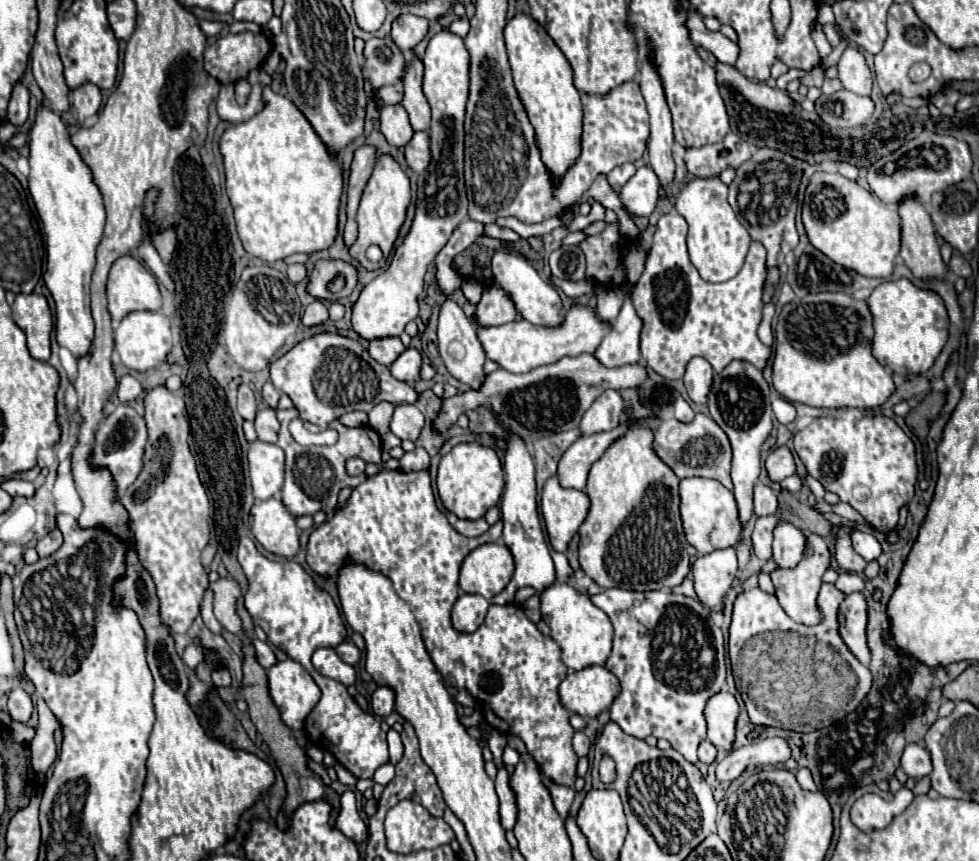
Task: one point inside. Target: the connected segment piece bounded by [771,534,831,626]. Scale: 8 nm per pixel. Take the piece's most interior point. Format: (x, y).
(797, 590)

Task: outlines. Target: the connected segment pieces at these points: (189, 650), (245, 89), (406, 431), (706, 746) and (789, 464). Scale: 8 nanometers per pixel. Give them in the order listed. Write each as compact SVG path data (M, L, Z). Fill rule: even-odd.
M191 644L183 652L183 664L187 668L195 668L203 660L203 648L199 644Z
M239 80L235 84L235 94L237 94L237 104L239 106L245 106L247 98L249 98L249 92L251 92L251 84L247 80Z
M399 404L395 406L391 432L401 440L417 440L423 430L423 414L417 410L415 404Z
M705 740L705 742L699 746L699 760L701 760L703 764L711 764L711 762L715 760L715 756L717 756L717 748L715 748L709 740Z
M779 446L779 448L773 448L771 454L767 456L767 462L765 462L765 468L769 472L769 478L773 482L781 482L783 478L791 476L795 472L795 458L793 458L793 452L787 448L787 446Z

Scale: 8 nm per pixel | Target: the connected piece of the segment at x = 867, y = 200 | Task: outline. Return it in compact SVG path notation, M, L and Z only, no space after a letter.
M817 172L807 186L807 194L803 200L803 224L807 236L815 248L819 248L833 262L859 272L861 276L871 278L889 278L893 274L895 258L901 248L901 218L895 208L887 208L881 200L875 200L869 190L863 190L857 182L841 176L839 172L825 174Z

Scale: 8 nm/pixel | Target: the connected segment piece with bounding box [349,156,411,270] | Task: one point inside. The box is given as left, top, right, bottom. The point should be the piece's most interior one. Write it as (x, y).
(385, 200)

